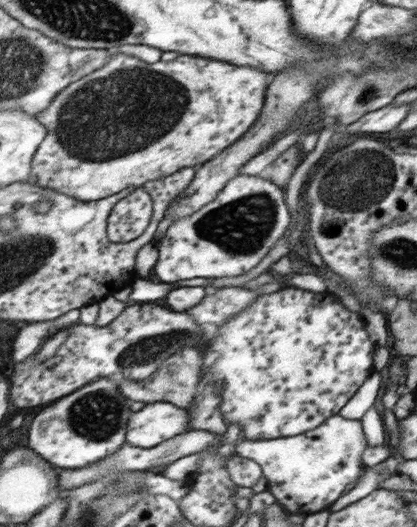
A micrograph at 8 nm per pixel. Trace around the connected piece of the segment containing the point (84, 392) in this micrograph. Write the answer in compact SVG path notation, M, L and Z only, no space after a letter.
M103 377L91 381L37 412L30 426L27 446L55 468L83 469L93 462L96 464L96 462L102 460L103 456L111 456L111 453L118 452L119 448L122 448L126 442L131 410L127 406L125 397L126 395L119 392L119 388L117 388L117 378Z

